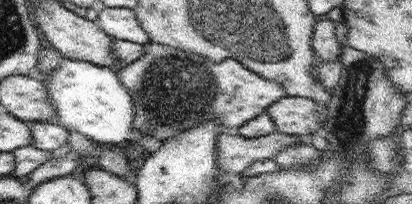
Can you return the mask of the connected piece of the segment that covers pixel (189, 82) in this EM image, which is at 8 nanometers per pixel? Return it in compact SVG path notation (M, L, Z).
M151 41L146 44L145 51L139 59L122 66L116 74L132 97L135 112L134 132L137 134L142 131L145 136L150 135L161 142L170 137L177 137L186 129L197 127L208 119L216 119L223 129L235 132L246 121L267 112L272 103L285 96L279 83L263 79L236 59L227 58L221 63L215 63L209 59L201 59L199 54L179 51Z

